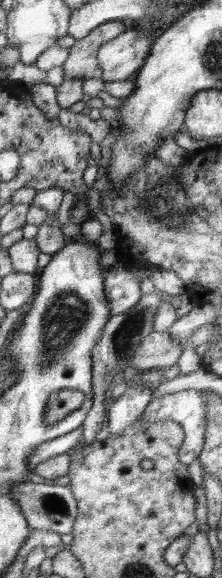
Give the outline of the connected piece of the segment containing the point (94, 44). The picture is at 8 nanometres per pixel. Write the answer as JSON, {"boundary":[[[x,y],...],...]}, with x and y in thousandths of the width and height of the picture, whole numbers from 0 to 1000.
{"boundary":[[[550,35],[468,40],[423,48],[396,62],[360,69],[338,69],[338,78],[311,83],[315,93],[284,111],[306,137],[459,135],[468,126],[455,121],[450,106],[441,104],[441,88],[464,74],[486,74],[491,69],[523,67],[527,62],[541,62],[581,45],[586,42]]]}

